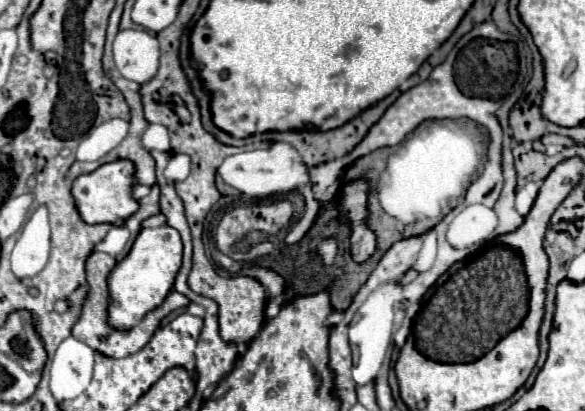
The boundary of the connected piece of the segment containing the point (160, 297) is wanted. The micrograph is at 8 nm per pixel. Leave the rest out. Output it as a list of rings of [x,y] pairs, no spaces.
[[[170,225],[142,229],[130,253],[114,267],[108,277],[110,289],[110,325],[116,329],[130,329],[144,313],[156,309],[172,291],[176,273],[182,267],[182,239]]]

